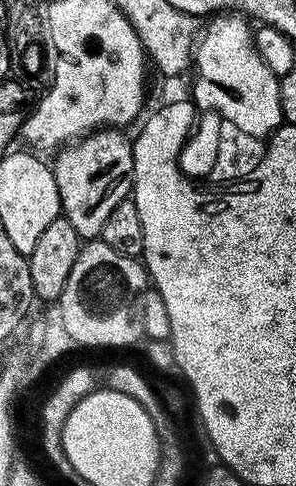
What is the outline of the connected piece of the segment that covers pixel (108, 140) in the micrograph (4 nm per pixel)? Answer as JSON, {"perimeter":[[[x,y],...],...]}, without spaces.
{"perimeter":[[[101,129],[80,138],[73,145],[66,145],[57,152],[58,160],[52,163],[56,185],[60,189],[62,214],[84,241],[101,240],[104,225],[112,217],[116,205],[131,198],[134,190],[134,145],[131,136],[121,135],[118,129]]]}

